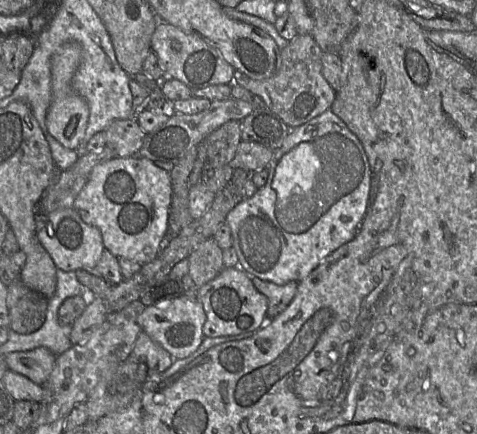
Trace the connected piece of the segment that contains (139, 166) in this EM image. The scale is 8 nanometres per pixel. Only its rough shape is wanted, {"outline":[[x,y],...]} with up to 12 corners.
{"outline":[[139,156],[96,165],[73,208],[140,264],[168,237],[170,173]]}

